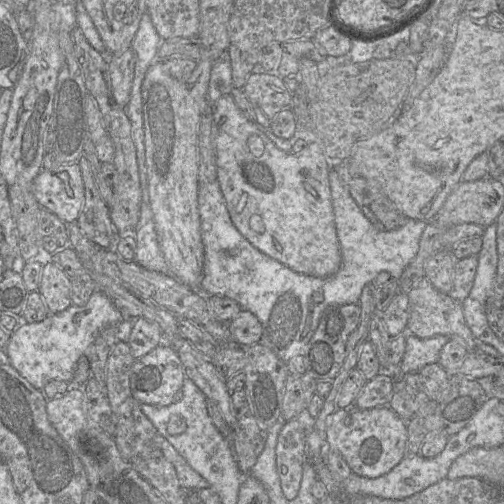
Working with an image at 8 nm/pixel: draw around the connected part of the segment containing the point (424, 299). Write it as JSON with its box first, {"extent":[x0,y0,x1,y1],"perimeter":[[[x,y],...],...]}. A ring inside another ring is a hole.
{"extent":[405,278,477,353],"perimeter":[[[421,278],[408,293],[409,318],[405,331],[421,338],[430,338],[436,335],[445,335],[450,338],[460,338],[468,353],[475,352],[477,341],[468,328],[461,303],[449,294],[438,291],[426,278]]]}

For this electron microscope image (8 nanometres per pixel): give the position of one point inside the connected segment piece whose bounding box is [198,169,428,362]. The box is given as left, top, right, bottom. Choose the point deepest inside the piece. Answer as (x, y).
(288, 305)

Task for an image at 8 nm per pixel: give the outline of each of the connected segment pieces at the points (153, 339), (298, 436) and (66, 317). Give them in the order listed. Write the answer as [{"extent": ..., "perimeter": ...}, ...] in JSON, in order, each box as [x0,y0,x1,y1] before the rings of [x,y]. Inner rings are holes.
[{"extent":[128,317,164,359],"perimeter":[[[142,317],[133,321],[133,328],[128,343],[134,359],[146,355],[159,344],[163,344],[163,341],[164,334],[158,323]]]},{"extent":[275,419,305,501],"perimeter":[[[296,419],[284,423],[275,452],[280,486],[290,501],[298,494],[305,462],[305,434]]]},{"extent":[5,289,123,389],"perimeter":[[[97,289],[89,301],[82,306],[71,305],[62,312],[50,314],[40,322],[27,323],[16,329],[11,334],[5,352],[12,366],[36,389],[43,389],[51,380],[71,382],[79,359],[85,355],[86,349],[93,344],[100,331],[107,326],[119,324],[123,320],[121,311],[113,301],[102,290]]]}]

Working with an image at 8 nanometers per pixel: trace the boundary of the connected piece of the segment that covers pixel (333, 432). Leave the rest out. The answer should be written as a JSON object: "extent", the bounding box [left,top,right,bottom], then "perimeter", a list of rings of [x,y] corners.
{"extent":[325,405,407,478],"perimeter":[[[388,405],[369,409],[349,406],[337,409],[332,414],[325,433],[325,444],[326,448],[342,455],[352,473],[377,478],[389,472],[404,458],[407,437],[407,422]]]}

